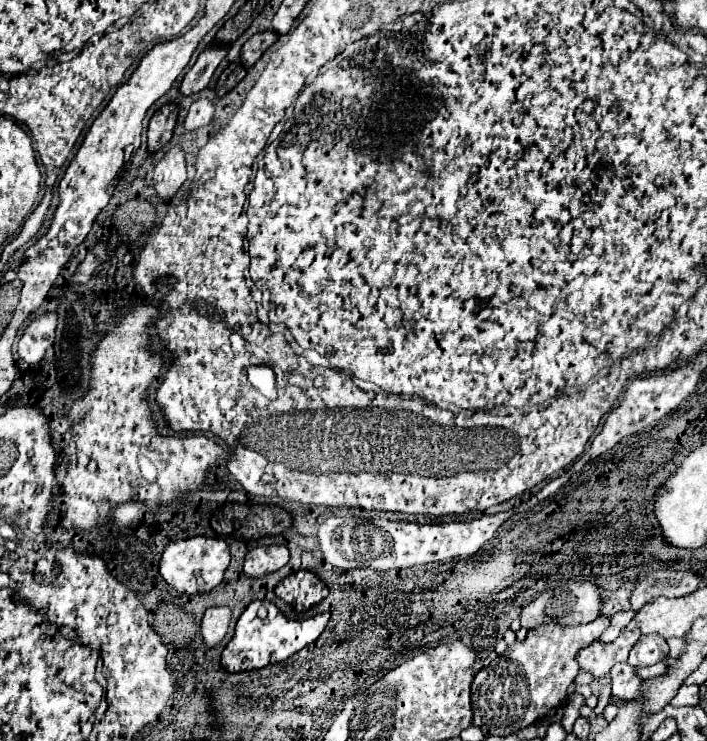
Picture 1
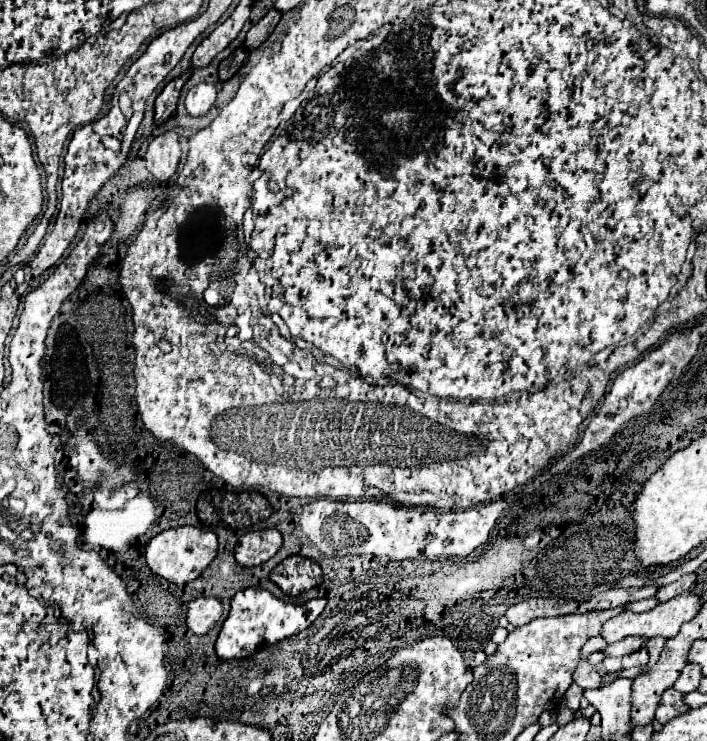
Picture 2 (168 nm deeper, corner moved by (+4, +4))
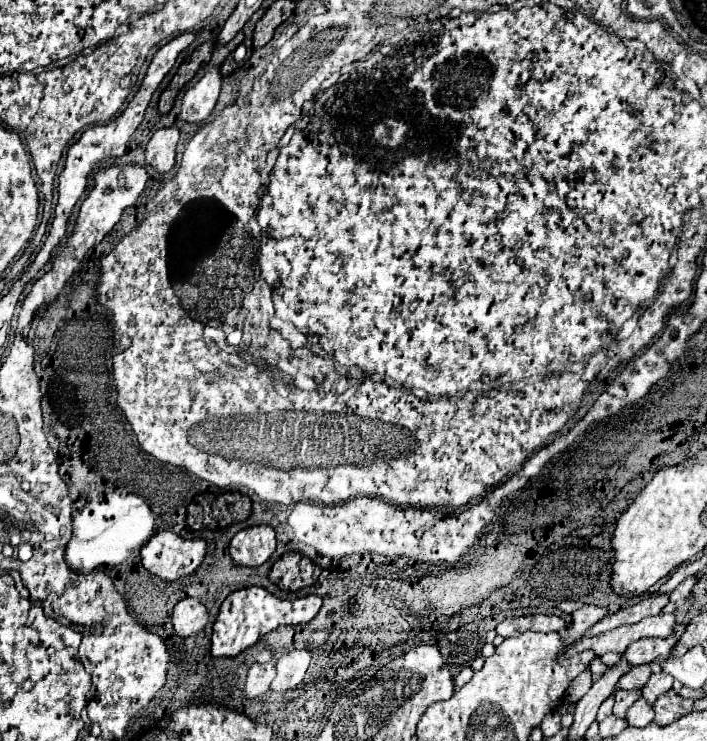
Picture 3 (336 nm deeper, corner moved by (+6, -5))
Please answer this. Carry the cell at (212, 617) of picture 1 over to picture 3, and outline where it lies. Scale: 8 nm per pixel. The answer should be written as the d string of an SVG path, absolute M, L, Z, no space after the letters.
M193 598L181 600L181 602L175 606L173 614L171 614L173 628L175 628L175 632L177 632L181 638L199 634L199 632L205 628L207 620L209 620L209 612L207 612L205 604L201 604L199 600L193 600Z

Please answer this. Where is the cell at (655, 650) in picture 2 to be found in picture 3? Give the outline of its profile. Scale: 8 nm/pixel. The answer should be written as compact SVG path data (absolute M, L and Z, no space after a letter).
M619 690L619 692L615 694L613 714L615 714L615 716L625 716L625 714L627 714L627 708L629 708L637 698L641 698L641 690L637 690L637 692L625 692L625 690Z

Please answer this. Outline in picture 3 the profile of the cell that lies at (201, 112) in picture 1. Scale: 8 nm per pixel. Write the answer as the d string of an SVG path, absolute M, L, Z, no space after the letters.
M211 68L193 88L189 88L183 96L181 120L185 122L203 122L211 116L217 96L221 90L221 76L217 68Z

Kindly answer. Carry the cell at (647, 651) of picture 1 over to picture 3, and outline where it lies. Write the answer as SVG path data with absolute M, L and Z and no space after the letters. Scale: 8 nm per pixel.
M633 666L629 672L625 672L625 676L621 676L621 680L617 682L619 690L635 690L635 688L643 688L647 684L651 676L651 668L649 666Z

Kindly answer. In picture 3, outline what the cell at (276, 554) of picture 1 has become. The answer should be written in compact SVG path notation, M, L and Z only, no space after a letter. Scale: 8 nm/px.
M253 526L237 532L229 542L229 554L239 566L261 566L275 552L275 530L271 526Z

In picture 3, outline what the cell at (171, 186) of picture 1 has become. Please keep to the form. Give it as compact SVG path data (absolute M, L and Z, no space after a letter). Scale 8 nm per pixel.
M161 128L157 130L145 150L145 162L159 174L167 174L175 166L175 146L179 142L177 128Z

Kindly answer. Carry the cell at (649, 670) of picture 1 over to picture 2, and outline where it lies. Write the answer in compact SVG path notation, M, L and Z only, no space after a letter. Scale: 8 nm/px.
M583 659L583 661L579 663L579 667L575 669L575 673L573 673L573 681L575 681L579 687L583 687L583 689L593 689L593 687L599 685L601 675L595 671L593 666L589 665L587 659Z

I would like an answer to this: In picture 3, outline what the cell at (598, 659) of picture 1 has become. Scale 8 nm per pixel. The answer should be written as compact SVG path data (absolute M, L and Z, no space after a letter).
M677 624L675 632L669 638L645 638L645 640L637 640L637 642L633 642L621 654L621 658L629 660L629 664L651 664L655 658L665 658L665 656L669 656L671 648L679 640L683 628L685 628L683 624Z

